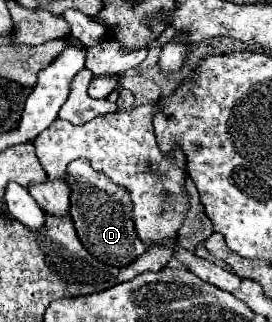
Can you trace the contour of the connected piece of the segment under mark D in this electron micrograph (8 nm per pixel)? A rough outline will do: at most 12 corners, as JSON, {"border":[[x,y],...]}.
{"border":[[87,159],[67,167],[83,247],[125,267],[147,251],[125,187]]}

